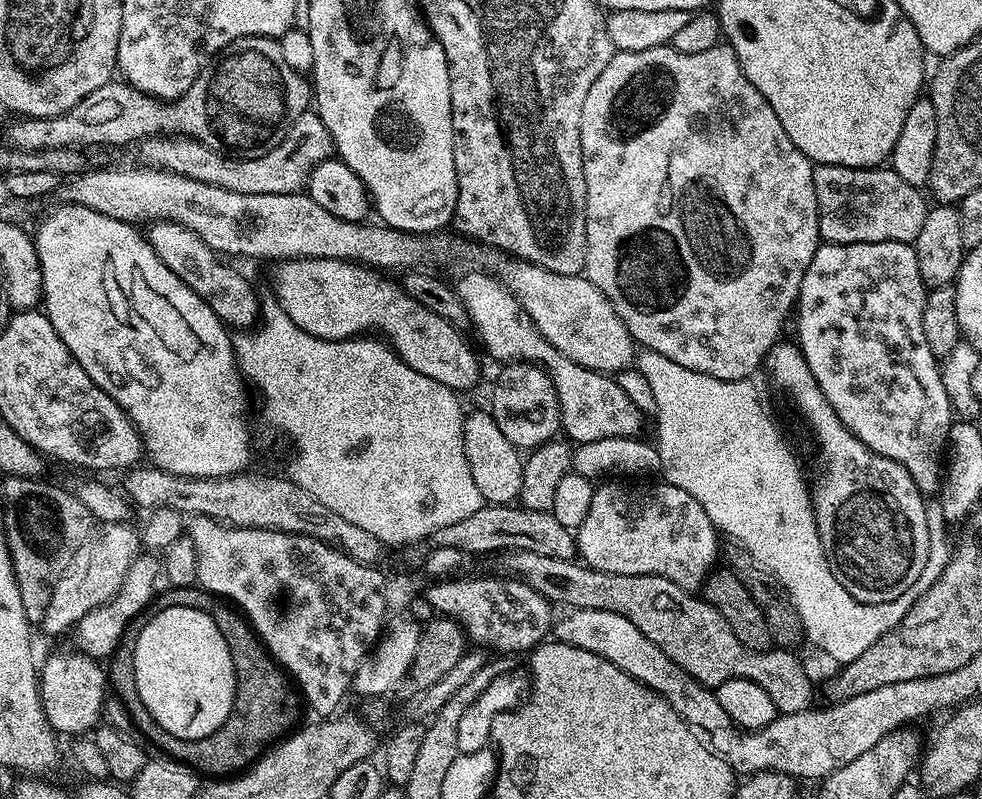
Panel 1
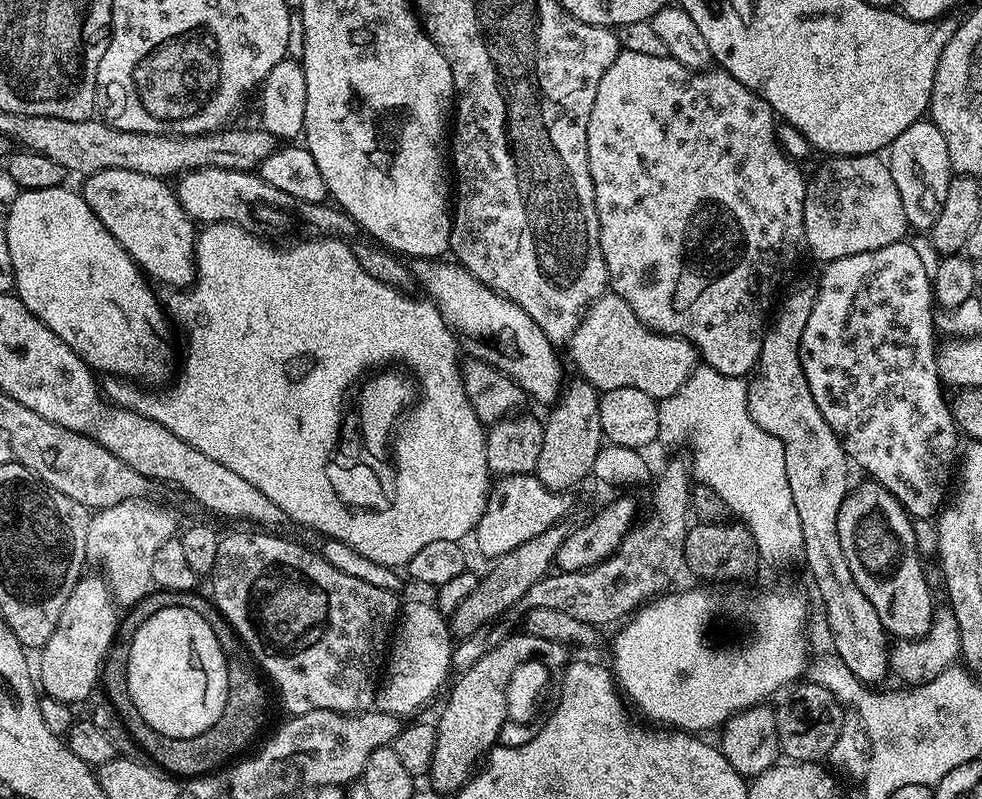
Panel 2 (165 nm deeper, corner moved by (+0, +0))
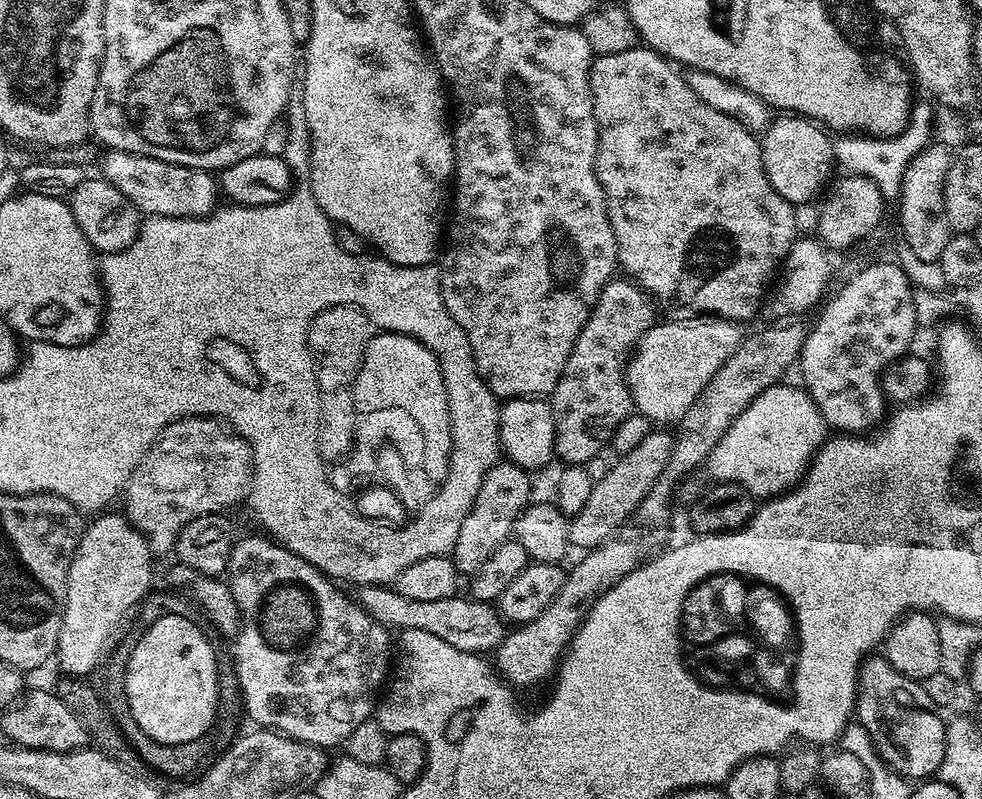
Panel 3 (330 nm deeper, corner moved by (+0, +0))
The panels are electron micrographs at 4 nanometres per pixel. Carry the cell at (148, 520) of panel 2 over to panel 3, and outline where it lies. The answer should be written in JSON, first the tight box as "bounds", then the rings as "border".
{"bounds":[122,416,252,554],"border":[[[186,416],[183,420],[174,420],[167,424],[146,455],[141,456],[138,466],[122,489],[122,512],[139,532],[143,532],[148,540],[148,549],[153,554],[171,553],[186,522],[190,522],[195,516],[223,513],[228,510],[224,508],[238,503],[239,500],[243,501],[251,487],[252,447],[219,419],[211,416]]]}

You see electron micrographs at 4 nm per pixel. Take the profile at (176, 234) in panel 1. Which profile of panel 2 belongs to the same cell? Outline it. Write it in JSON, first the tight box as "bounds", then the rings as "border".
{"bounds":[83,170,198,290],"border":[[[98,170],[83,183],[84,201],[88,203],[90,210],[94,210],[98,222],[102,222],[102,226],[110,230],[110,234],[122,245],[126,254],[130,254],[130,258],[140,267],[145,277],[151,278],[157,285],[169,284],[169,289],[172,290],[183,290],[195,281],[198,228],[180,205],[179,198],[167,179],[150,174],[137,174],[134,170]]]}

